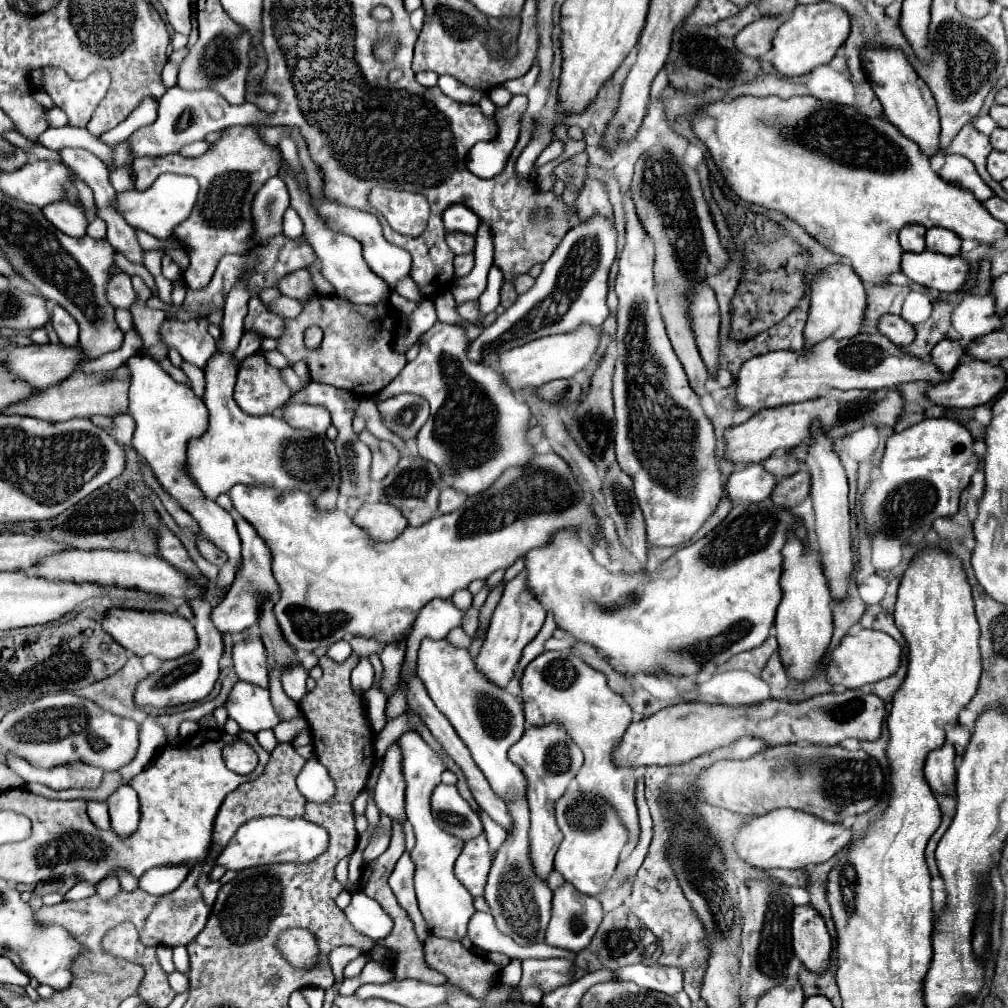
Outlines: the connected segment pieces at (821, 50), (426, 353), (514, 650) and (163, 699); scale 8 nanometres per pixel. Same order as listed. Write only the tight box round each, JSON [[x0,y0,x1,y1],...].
[[772,3,850,77],[376,323,534,495],[476,571,546,689],[134,597,224,709]]

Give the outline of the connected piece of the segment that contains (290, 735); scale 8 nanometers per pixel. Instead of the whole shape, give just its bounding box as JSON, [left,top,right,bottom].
[274,719,300,743]

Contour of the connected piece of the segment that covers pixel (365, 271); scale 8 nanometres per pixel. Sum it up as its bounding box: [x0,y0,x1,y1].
[282,175,388,305]

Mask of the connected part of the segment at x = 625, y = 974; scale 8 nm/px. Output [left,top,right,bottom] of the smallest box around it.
[614,965,682,997]

